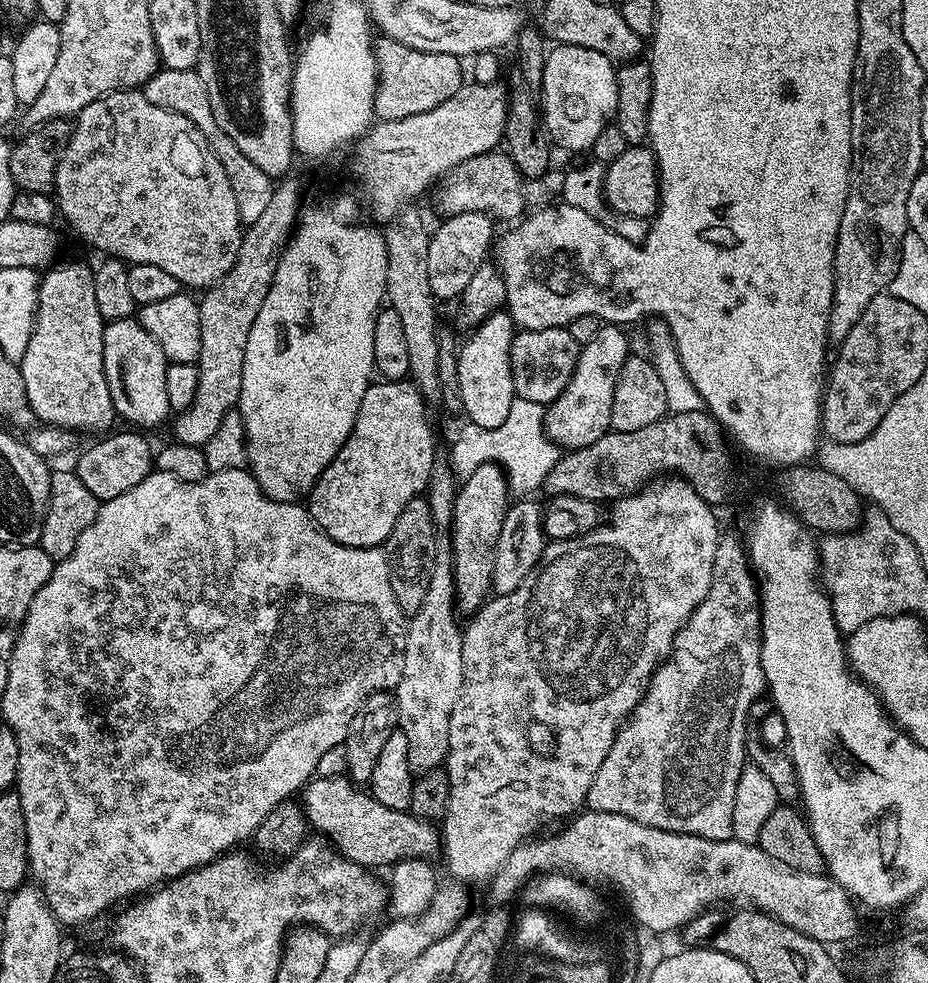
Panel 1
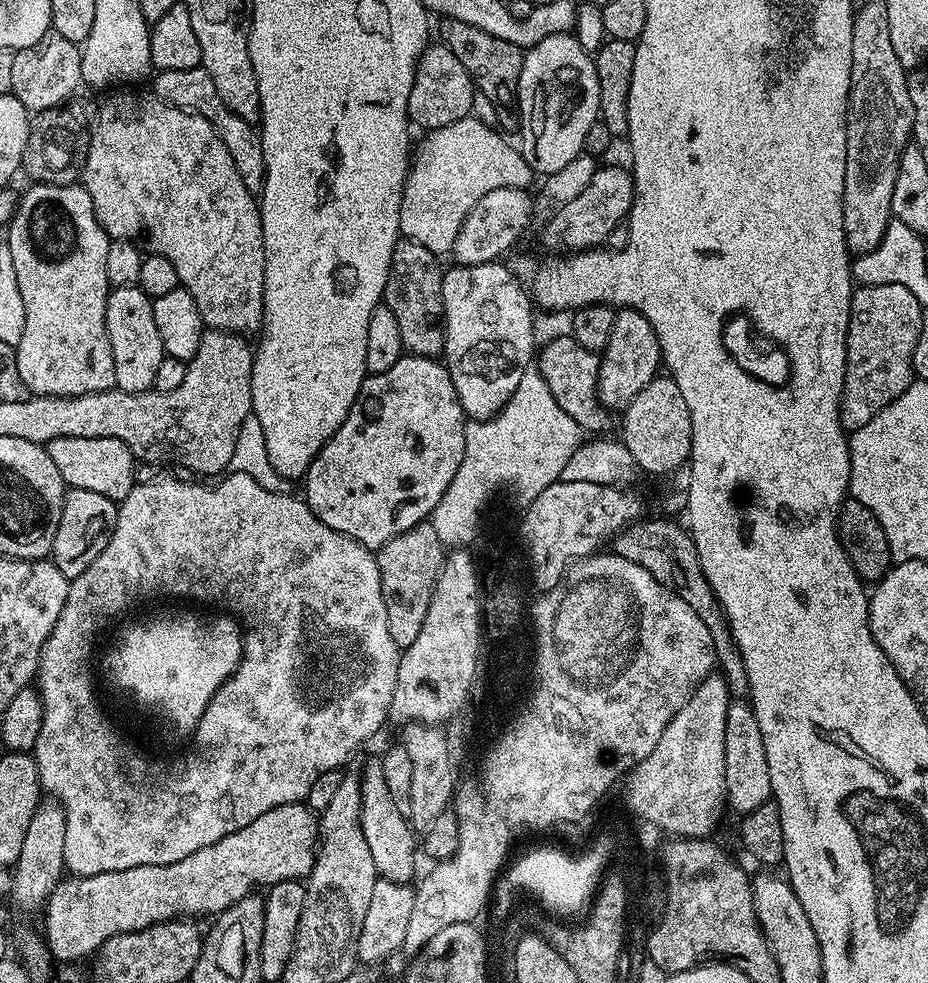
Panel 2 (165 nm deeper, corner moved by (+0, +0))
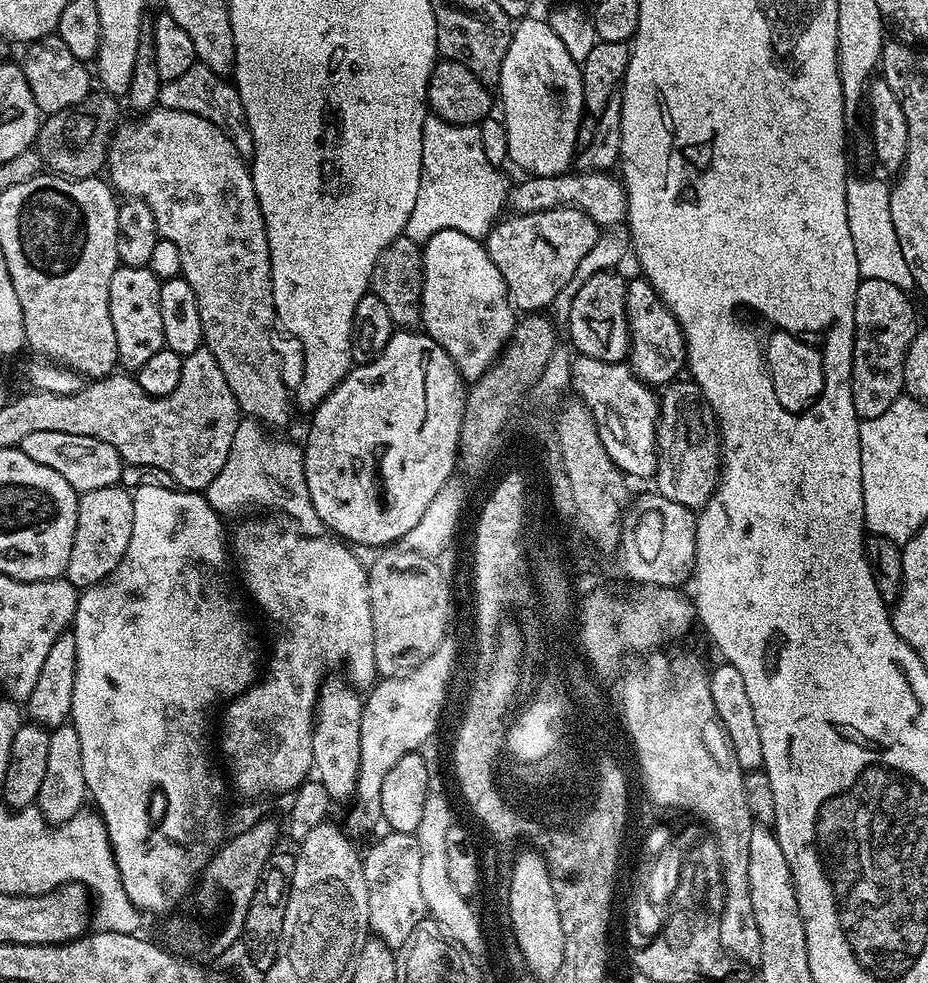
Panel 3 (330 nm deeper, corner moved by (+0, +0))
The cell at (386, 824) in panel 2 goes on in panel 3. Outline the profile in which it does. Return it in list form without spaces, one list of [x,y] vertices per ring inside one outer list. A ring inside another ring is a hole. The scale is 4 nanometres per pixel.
[[[325,679],[320,686],[320,697],[316,700],[316,718],[312,721],[312,766],[315,779],[326,786],[326,794],[334,802],[351,801],[356,795],[358,782],[358,758],[362,754],[360,731],[362,730],[362,696],[345,680]]]

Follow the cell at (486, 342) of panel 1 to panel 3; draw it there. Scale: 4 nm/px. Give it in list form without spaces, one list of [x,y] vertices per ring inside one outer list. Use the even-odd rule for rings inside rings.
[[[438,230],[422,246],[422,290],[420,300],[420,321],[423,331],[454,362],[465,381],[478,379],[500,357],[516,328],[518,313],[508,297],[508,287],[494,262],[490,258],[487,247],[481,241],[470,238],[470,234],[462,234],[458,230]]]

